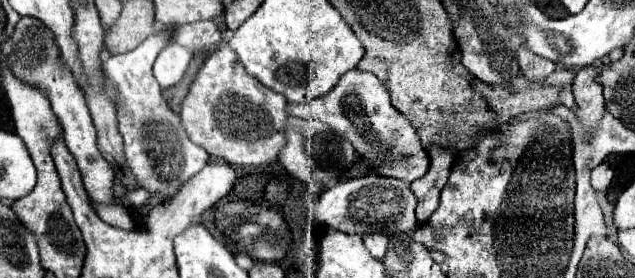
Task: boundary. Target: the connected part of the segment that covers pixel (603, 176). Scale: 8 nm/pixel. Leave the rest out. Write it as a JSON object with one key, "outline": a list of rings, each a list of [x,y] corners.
{"outline":[[[599,164],[593,172],[591,172],[591,186],[595,190],[607,190],[609,184],[613,180],[613,170],[607,164]]]}

